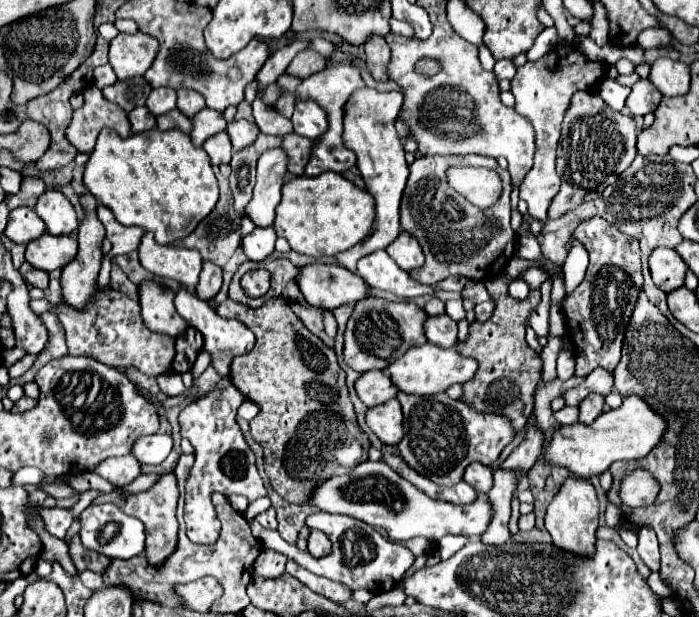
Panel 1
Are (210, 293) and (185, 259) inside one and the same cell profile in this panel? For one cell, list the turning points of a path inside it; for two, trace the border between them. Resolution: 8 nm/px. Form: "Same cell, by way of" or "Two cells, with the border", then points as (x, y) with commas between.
Two cells, with the border (195, 292), (202, 272), (202, 263), (204, 261)

